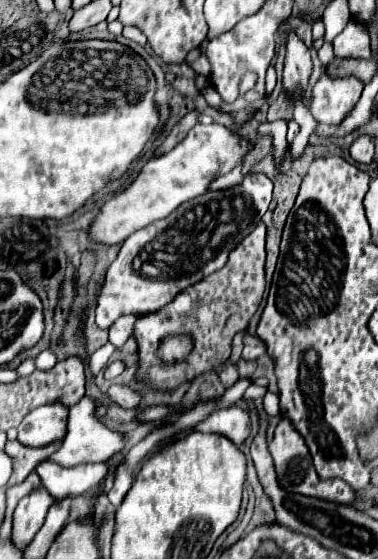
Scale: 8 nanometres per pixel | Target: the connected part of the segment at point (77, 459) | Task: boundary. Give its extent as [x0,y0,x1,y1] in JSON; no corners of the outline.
[47,397,123,467]

